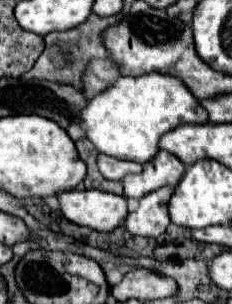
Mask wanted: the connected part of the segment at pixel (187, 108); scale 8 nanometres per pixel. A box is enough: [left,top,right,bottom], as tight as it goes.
[79,74,207,164]

